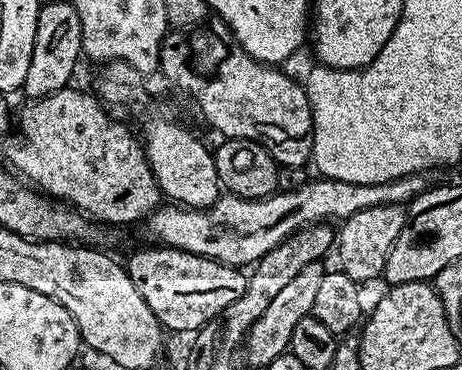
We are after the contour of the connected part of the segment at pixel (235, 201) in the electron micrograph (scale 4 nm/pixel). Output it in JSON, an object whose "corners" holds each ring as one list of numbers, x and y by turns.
{"corners":[[425,173,409,174,384,184,352,184,322,178,318,182,310,180,306,186,295,191,275,192,268,198,238,198,235,194,226,194,205,208,162,204,145,219,144,227,147,236,154,241,151,243,159,247,198,254,201,258,210,258,226,266,246,268,259,262,298,231,330,220,326,218,345,220,366,208,409,204,427,189,426,178]]}

